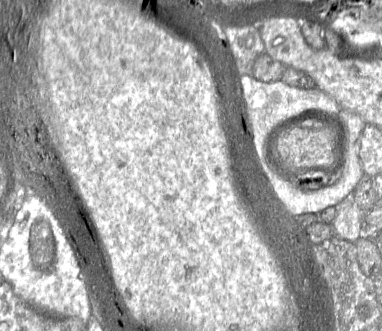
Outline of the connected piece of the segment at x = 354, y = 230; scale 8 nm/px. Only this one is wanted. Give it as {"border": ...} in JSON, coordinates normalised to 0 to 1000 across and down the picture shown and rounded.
{"border":[[[924,580],[885,619],[864,625],[880,628],[880,656],[866,674],[872,710],[901,728],[932,734],[945,716],[948,665],[958,644],[929,613]]]}

